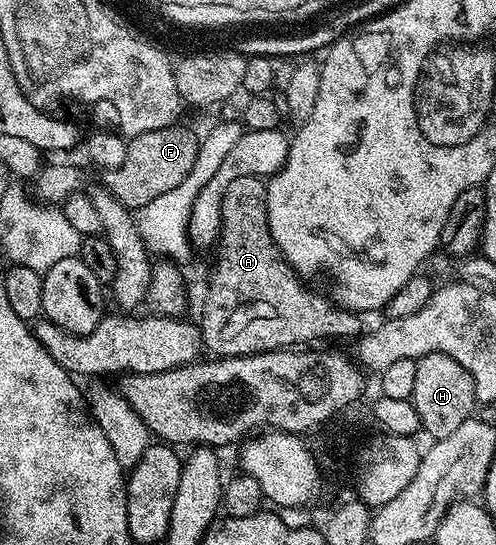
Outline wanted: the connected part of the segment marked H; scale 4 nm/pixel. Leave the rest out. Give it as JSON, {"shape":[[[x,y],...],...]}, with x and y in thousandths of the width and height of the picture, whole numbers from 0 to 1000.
{"shape":[[[861,646],[841,659],[837,672],[837,716],[829,716],[829,734],[837,745],[837,760],[845,760],[849,793],[873,807],[901,804],[901,796],[933,782],[956,761],[966,736],[958,723],[958,701],[917,657],[901,657],[901,650]]]}

